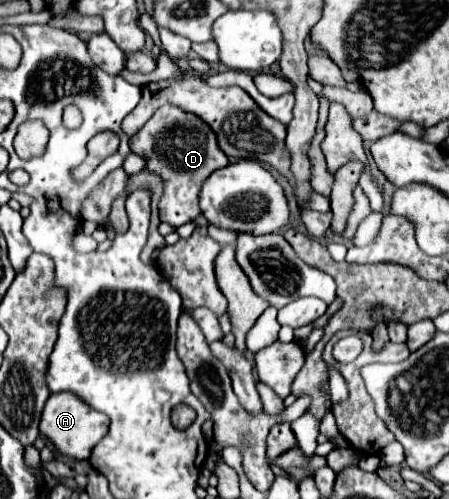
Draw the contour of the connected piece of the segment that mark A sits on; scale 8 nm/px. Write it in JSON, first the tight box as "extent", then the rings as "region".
{"extent":[39,393,109,461],"region":[[[51,393],[49,401],[45,403],[45,409],[43,409],[39,429],[41,429],[41,435],[47,437],[57,447],[57,451],[61,451],[63,455],[69,455],[77,461],[85,461],[85,459],[89,459],[93,447],[107,433],[109,417],[105,413],[95,411],[93,407],[89,407],[85,401],[81,401],[73,393]]]}

